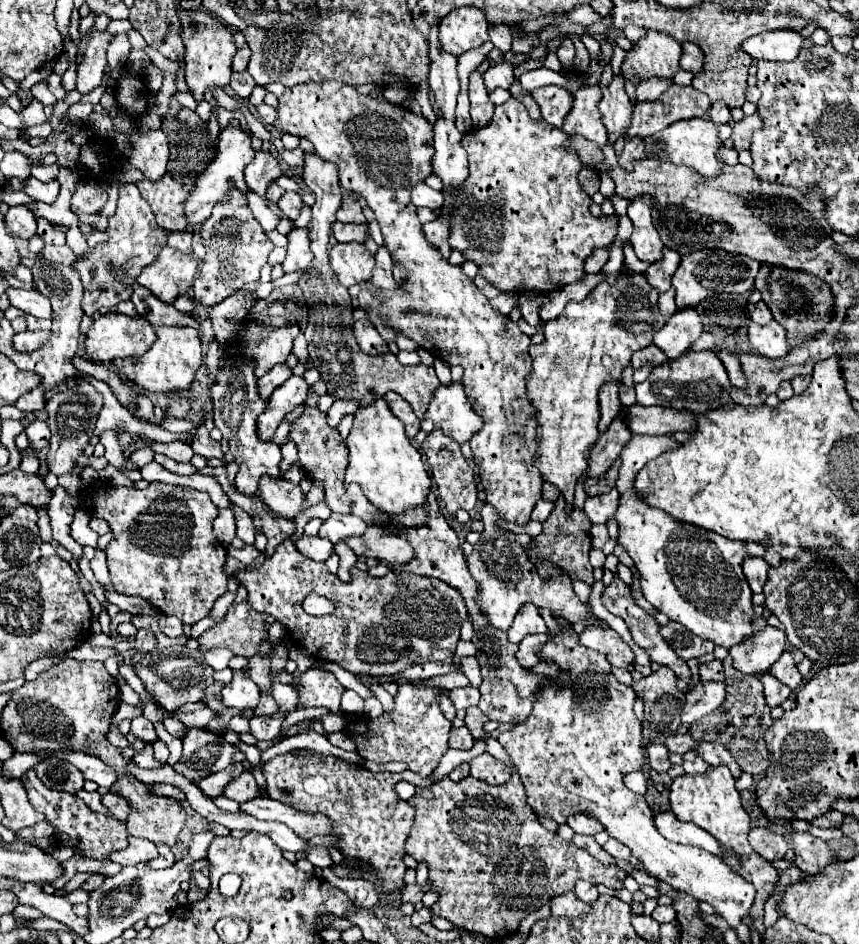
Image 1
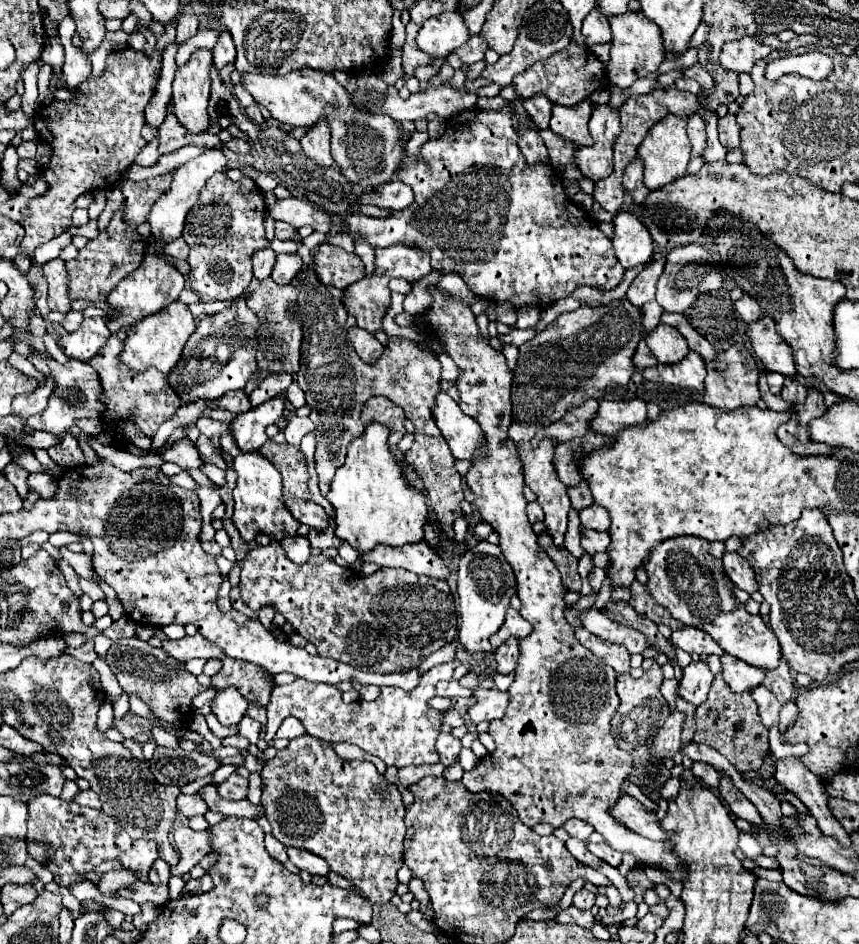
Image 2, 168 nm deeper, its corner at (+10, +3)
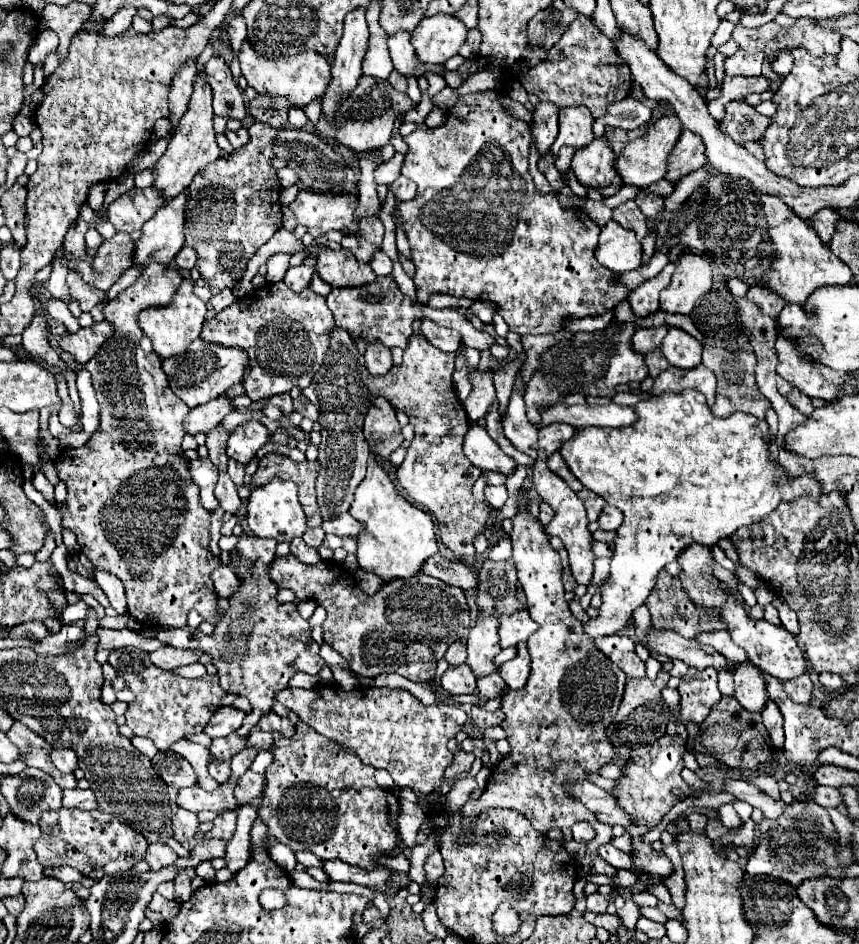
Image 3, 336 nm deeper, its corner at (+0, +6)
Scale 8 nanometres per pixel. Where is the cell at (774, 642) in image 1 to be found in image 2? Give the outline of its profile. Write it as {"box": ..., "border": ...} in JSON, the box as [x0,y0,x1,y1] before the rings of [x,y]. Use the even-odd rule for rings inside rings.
{"box":[722,655,764,693],"border":[[[722,655],[722,677],[732,687],[732,691],[742,693],[750,691],[764,681],[764,673],[760,667],[748,667],[748,663],[740,663],[734,655]]]}

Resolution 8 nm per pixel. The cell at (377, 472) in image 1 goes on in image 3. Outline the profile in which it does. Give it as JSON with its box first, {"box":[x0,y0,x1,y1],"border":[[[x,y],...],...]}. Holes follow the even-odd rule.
{"box":[350,456,438,586],"border":[[[376,456],[368,460],[368,474],[356,488],[356,498],[352,502],[350,514],[358,522],[366,524],[366,530],[358,536],[358,564],[364,572],[376,574],[384,586],[390,580],[410,578],[422,572],[422,564],[438,552],[438,544],[432,518],[398,494],[388,474],[374,458]]]}

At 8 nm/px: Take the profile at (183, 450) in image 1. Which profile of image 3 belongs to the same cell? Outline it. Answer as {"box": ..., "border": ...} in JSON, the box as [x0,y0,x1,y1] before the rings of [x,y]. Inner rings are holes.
{"box":[190,458,218,512],"border":[[[198,458],[190,462],[190,476],[196,486],[200,486],[200,502],[208,512],[218,508],[218,500],[214,496],[214,484],[218,482],[218,468],[210,464],[208,458]]]}

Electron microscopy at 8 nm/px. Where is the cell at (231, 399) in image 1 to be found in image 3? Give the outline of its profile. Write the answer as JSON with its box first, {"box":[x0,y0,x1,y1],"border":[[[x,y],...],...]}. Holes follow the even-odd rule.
{"box":[248,478,306,542],"border":[[[274,478],[262,488],[254,488],[248,500],[248,526],[258,538],[272,538],[276,542],[290,542],[306,532],[306,516],[298,502],[298,486],[294,482],[282,482]]]}

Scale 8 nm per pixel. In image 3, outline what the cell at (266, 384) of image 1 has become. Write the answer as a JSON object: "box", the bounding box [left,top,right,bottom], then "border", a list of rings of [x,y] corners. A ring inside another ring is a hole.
{"box":[184,396,234,436],"border":[[[218,396],[216,400],[210,400],[198,408],[192,408],[190,414],[184,420],[184,430],[192,436],[198,432],[208,434],[220,420],[224,420],[226,414],[230,414],[234,408],[230,404],[230,398]]]}

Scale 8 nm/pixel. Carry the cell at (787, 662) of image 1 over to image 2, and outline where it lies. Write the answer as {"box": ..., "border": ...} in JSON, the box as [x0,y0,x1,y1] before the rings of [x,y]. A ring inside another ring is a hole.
{"box":[764,659,794,703],"border":[[[784,659],[780,661],[780,667],[776,667],[776,671],[766,671],[764,685],[778,697],[780,703],[786,703],[786,701],[792,699],[794,679],[792,679],[790,667],[788,667],[788,663]]]}

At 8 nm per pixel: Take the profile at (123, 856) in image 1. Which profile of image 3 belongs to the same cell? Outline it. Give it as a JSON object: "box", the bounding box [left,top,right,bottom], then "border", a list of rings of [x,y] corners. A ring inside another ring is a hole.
{"box":[144,844,178,870],"border":[[[150,844],[148,852],[144,856],[144,860],[150,864],[152,870],[160,870],[164,866],[170,866],[176,862],[176,858],[178,858],[178,854],[172,848],[168,848],[166,844]]]}

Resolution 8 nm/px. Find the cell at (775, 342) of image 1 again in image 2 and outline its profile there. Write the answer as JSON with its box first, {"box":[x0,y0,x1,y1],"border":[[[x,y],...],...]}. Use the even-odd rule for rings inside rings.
{"box":[746,317,796,377],"border":[[[760,317],[756,323],[750,323],[746,335],[754,349],[754,355],[758,357],[758,361],[762,361],[766,371],[776,371],[786,377],[796,375],[792,349],[778,335],[772,317]]]}

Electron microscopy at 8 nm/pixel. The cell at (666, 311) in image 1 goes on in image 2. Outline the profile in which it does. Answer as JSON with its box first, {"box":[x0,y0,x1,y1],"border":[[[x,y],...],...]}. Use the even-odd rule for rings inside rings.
{"box":[642,301,664,333],"border":[[[650,301],[642,307],[642,311],[644,311],[644,331],[650,333],[660,323],[660,317],[662,317],[664,309],[656,301]]]}

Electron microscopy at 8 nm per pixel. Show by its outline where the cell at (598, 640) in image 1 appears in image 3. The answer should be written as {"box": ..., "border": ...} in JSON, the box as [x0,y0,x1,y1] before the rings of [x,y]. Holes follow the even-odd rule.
{"box":[594,634,646,678],"border":[[[614,634],[614,636],[598,638],[594,644],[598,646],[598,650],[604,656],[608,656],[618,668],[622,668],[622,672],[626,676],[630,676],[630,678],[644,678],[646,676],[644,662],[634,652],[636,644],[634,644],[632,638]]]}

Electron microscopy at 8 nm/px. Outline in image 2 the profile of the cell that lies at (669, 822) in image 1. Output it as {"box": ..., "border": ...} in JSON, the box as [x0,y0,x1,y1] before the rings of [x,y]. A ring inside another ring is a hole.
{"box":[610,795,674,841],"border":[[[622,795],[618,803],[610,809],[610,813],[614,819],[624,823],[628,829],[640,833],[642,837],[648,837],[652,841],[672,841],[674,839],[670,831],[664,831],[660,827],[656,811],[648,811],[638,799],[630,795]]]}

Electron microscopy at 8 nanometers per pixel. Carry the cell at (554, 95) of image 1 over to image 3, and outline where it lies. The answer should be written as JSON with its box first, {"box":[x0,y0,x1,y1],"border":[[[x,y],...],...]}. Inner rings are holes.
{"box":[532,102,558,156],"border":[[[540,102],[532,118],[532,138],[540,156],[544,156],[550,150],[550,146],[556,140],[556,134],[558,134],[558,108],[550,102]]]}

